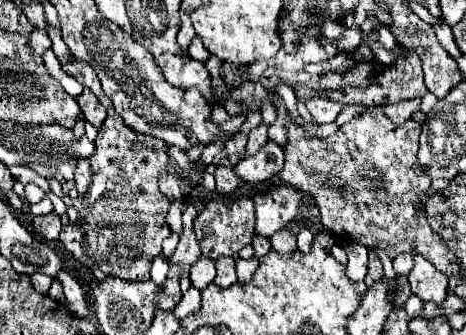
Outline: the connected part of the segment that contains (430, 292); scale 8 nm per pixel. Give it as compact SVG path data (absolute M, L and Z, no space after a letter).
M415 256L415 266L407 280L413 294L423 302L435 302L439 306L447 298L447 278L443 278L443 274L439 274L425 258Z

